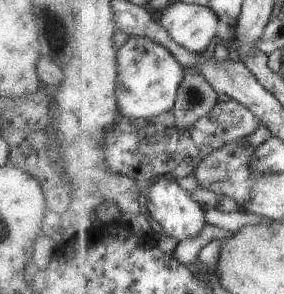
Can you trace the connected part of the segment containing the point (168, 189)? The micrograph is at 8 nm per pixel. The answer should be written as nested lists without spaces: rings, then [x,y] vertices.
[[[164,176],[152,185],[148,190],[147,206],[151,215],[162,225],[164,234],[179,242],[199,237],[209,224],[203,205],[192,197],[191,191],[184,191],[177,179],[169,181]]]

